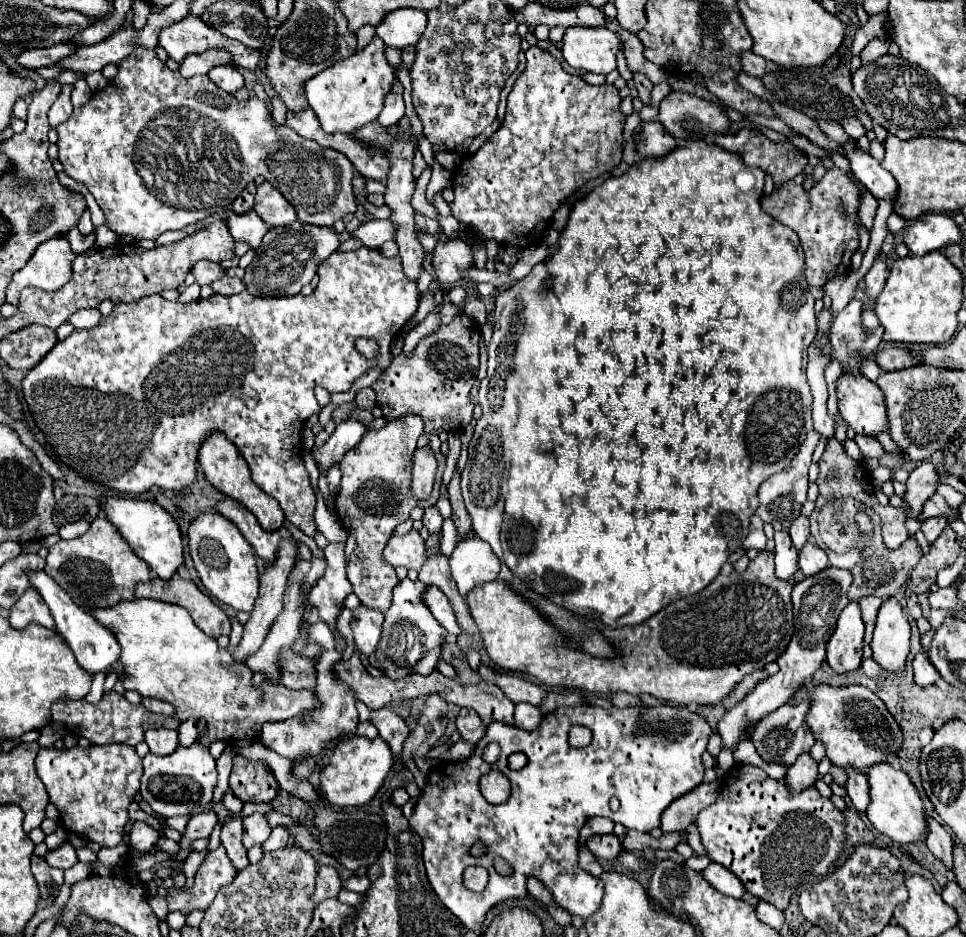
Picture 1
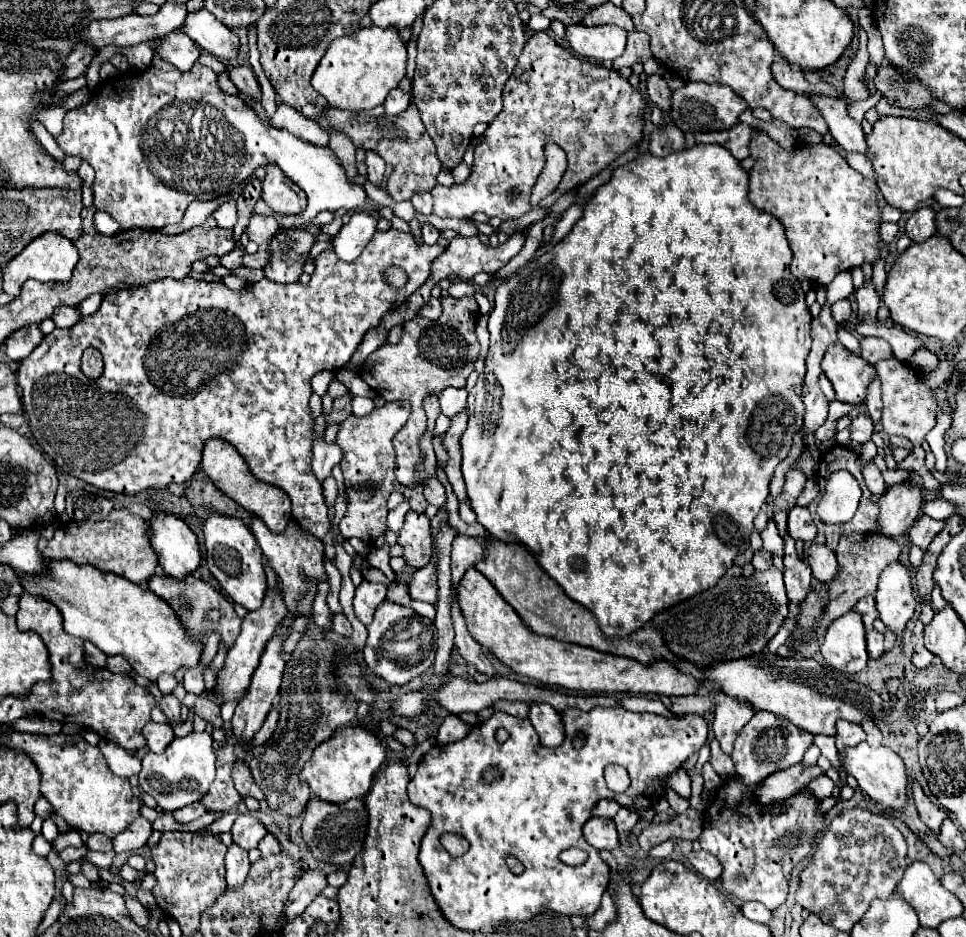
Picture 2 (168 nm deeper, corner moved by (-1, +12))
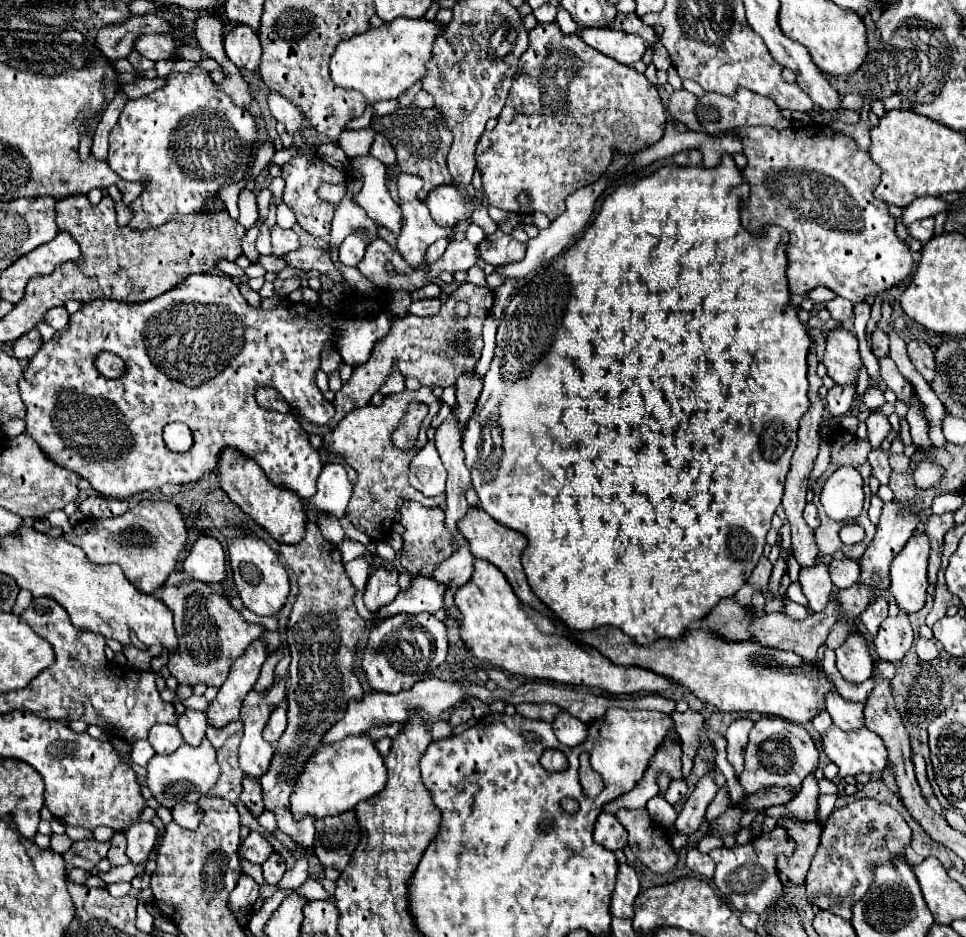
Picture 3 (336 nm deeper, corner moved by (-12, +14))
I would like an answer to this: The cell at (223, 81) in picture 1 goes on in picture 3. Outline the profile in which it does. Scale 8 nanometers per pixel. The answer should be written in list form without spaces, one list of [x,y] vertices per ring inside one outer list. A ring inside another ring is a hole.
[[[270,92],[268,94],[268,106],[270,106],[272,116],[286,126],[288,134],[294,136],[296,132],[302,130],[302,120],[304,120],[302,112],[290,100],[286,100],[282,94]]]

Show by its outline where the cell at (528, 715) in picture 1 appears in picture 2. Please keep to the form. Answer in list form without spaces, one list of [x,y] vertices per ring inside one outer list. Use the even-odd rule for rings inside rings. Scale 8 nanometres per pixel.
[[[531,704],[527,718],[539,732],[543,746],[559,746],[563,742],[563,724],[555,708],[549,704]]]

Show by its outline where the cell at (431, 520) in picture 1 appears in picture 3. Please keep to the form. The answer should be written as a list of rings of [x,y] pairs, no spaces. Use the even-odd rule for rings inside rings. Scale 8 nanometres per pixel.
[[[428,440],[428,444],[412,458],[408,482],[424,496],[438,496],[444,492],[446,468],[438,456],[434,440]]]

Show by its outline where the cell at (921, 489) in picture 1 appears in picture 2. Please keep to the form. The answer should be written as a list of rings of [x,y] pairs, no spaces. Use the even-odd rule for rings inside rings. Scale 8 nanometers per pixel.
[[[911,480],[887,488],[887,492],[879,500],[879,532],[889,538],[895,538],[907,528],[911,528],[921,514],[921,492],[923,488]]]

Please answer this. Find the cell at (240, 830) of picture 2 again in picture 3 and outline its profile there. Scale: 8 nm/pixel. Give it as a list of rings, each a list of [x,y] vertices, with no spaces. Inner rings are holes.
[[[250,832],[250,836],[246,840],[242,840],[240,848],[238,848],[238,856],[240,860],[248,860],[252,864],[262,864],[266,862],[266,858],[272,854],[272,846],[266,838],[262,838],[258,832]]]

